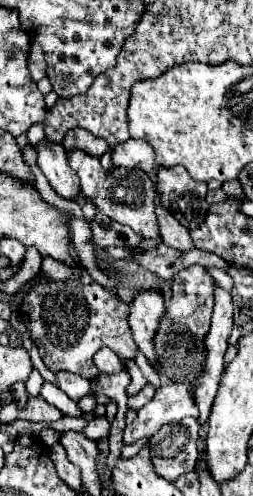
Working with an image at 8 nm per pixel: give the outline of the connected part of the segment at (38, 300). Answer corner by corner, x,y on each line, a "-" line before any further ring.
41,282
25,296
19,312
31,330
33,342
39,346
45,366
51,372
67,370
91,380
99,374
93,364
93,356
103,346
117,352
123,364
127,360
135,360
137,344
133,342
131,328
127,324
129,306
97,282

